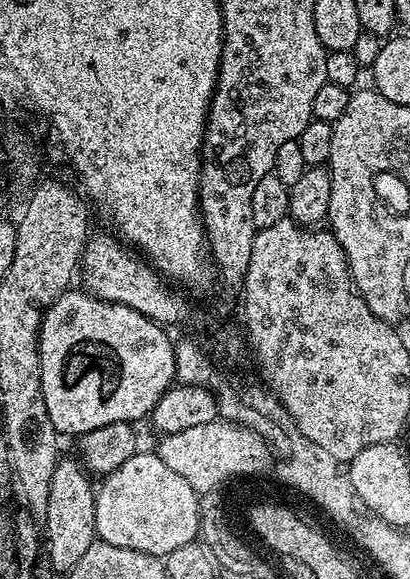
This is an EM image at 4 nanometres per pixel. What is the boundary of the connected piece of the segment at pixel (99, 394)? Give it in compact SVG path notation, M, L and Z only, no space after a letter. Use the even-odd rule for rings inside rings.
M71 288L64 293L46 309L46 315L42 318L42 327L38 333L38 351L40 352L40 380L44 388L44 404L48 404L48 416L52 416L52 424L58 429L59 435L74 434L81 436L92 432L96 428L104 428L104 424L116 424L117 422L129 422L138 424L141 418L145 419L156 408L160 396L175 385L176 360L174 359L174 345L172 338L166 334L159 323L154 322L148 316L128 308L124 304L105 302L97 298L95 294L87 292L82 288Z

